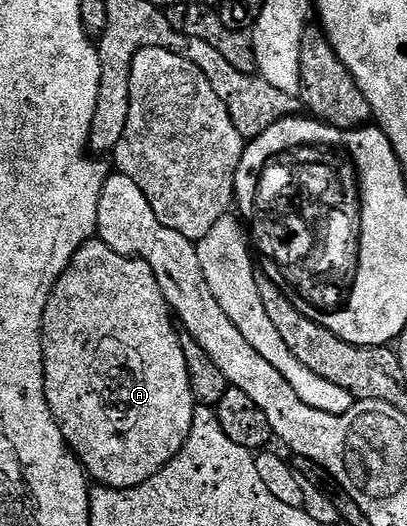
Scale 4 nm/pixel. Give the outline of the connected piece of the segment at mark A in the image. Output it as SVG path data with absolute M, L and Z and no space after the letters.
M96 237L90 239L73 257L73 261L61 273L61 277L55 282L53 293L45 305L43 314L43 372L45 373L45 397L51 406L53 417L65 437L67 446L75 452L75 458L83 465L84 471L96 484L112 487L113 489L129 489L149 481L173 457L181 453L189 433L193 429L193 419L197 406L193 397L193 389L189 379L189 369L185 353L179 340L180 332L175 331L176 324L173 322L173 312L171 306L165 301L165 293L161 293L161 285L157 285L157 277L153 269L143 259L136 259L130 255L122 255L109 245L105 245L103 240Z

